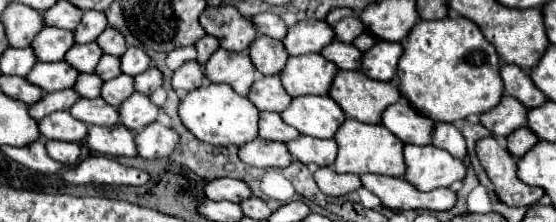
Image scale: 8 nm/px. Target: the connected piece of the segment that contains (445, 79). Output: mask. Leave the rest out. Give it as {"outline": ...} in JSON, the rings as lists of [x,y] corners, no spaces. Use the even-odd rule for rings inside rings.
{"outline":[[[452,16],[452,18],[442,18],[442,20],[420,20],[408,34],[408,42],[404,42],[404,52],[398,60],[398,90],[400,94],[426,118],[434,120],[434,122],[456,122],[456,120],[462,120],[470,114],[484,114],[486,110],[494,108],[500,98],[502,98],[502,78],[500,78],[500,58],[498,58],[498,52],[494,50],[494,46],[482,36],[482,32],[478,30],[478,26],[474,26],[474,22],[462,18],[462,16]]]}

